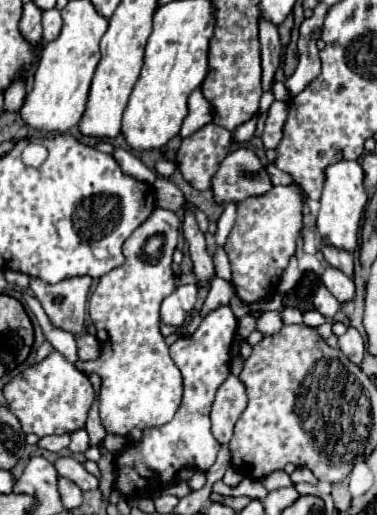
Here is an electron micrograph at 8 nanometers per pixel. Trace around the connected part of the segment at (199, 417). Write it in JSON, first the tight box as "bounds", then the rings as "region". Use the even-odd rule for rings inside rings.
{"bounds":[115,306,237,498],"region":[[[221,306],[203,318],[201,326],[187,338],[179,338],[169,346],[171,358],[183,376],[183,400],[173,420],[159,428],[145,428],[139,442],[125,446],[115,456],[115,492],[123,498],[143,496],[149,488],[171,486],[175,474],[183,468],[197,468],[207,472],[217,458],[219,442],[211,434],[211,404],[217,388],[229,378],[231,344],[237,332],[237,318],[229,306]]]}

